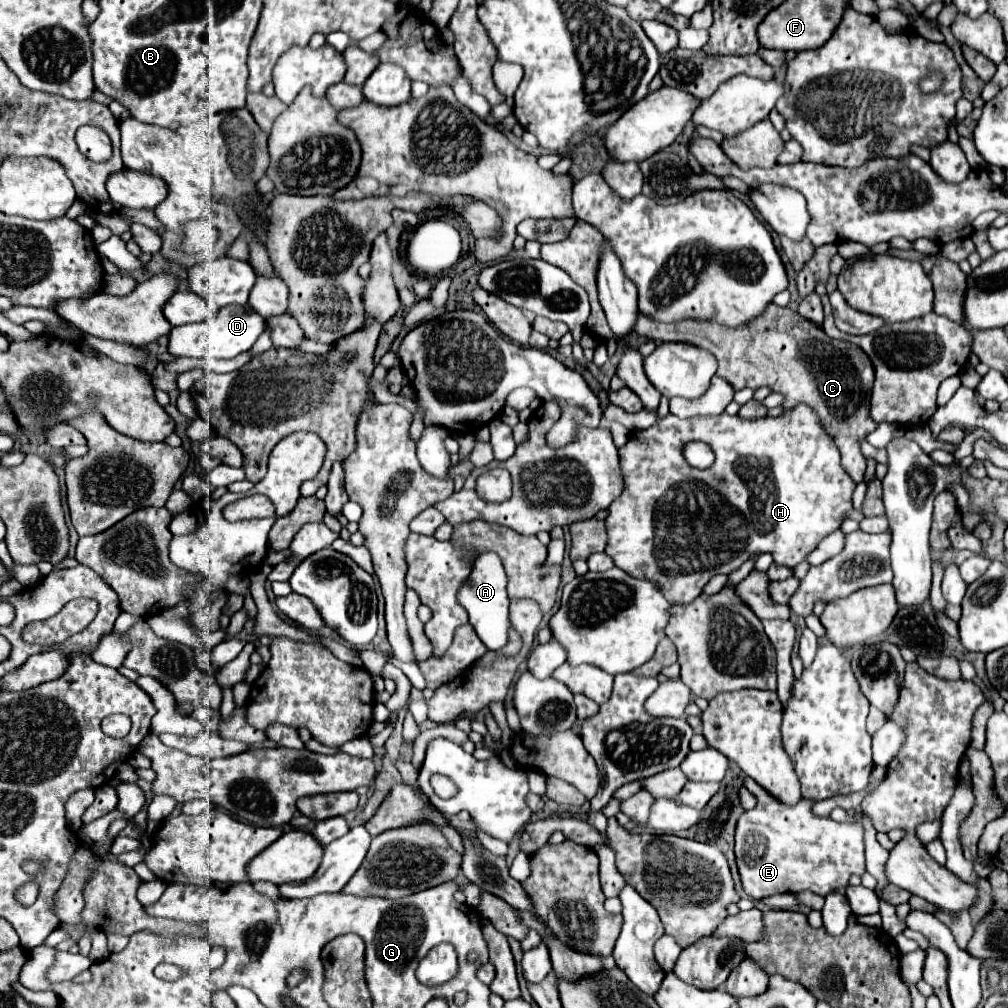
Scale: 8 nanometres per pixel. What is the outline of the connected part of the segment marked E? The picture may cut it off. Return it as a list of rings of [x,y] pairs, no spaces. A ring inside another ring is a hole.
[[[744,776],[744,786],[758,798],[756,808],[746,810],[736,826],[736,862],[744,892],[754,900],[764,900],[780,892],[810,890],[820,896],[844,890],[852,874],[866,872],[864,862],[864,824],[834,822],[830,816],[816,816],[810,798],[800,798],[798,804],[786,806],[776,796],[766,792],[752,778]]]

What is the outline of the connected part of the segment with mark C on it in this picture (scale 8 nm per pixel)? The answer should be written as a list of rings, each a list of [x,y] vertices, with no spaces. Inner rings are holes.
[[[768,304],[760,316],[736,328],[694,318],[678,320],[676,324],[664,324],[638,312],[634,332],[654,342],[686,342],[712,352],[718,360],[716,374],[726,378],[734,390],[758,390],[766,386],[784,396],[784,414],[798,404],[810,406],[818,414],[826,434],[836,442],[846,474],[856,484],[864,480],[866,458],[860,452],[860,442],[878,424],[870,418],[868,408],[874,382],[872,362],[866,366],[866,354],[858,346],[828,338],[824,330],[812,326],[812,322],[804,322],[804,318],[790,308],[780,308],[776,304]]]

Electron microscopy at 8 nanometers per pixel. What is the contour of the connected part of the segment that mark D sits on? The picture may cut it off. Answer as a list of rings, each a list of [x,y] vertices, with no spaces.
[[[230,304],[230,306],[224,306],[218,312],[218,316],[212,314],[204,322],[172,328],[170,330],[172,340],[168,344],[168,352],[172,352],[172,356],[192,358],[234,358],[240,352],[250,350],[258,340],[258,336],[264,332],[264,328],[266,328],[266,320],[260,318],[260,314],[256,314],[248,304],[246,306]]]

